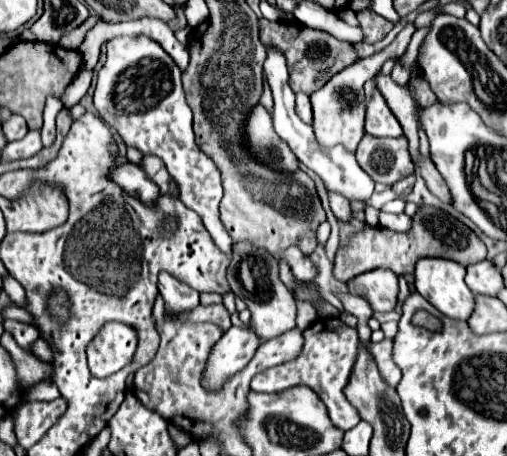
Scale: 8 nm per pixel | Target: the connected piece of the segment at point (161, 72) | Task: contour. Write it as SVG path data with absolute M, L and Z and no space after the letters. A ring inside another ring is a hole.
M114 37L108 41L108 59L98 73L94 107L104 123L118 131L126 145L138 147L142 155L156 155L180 187L180 199L204 221L214 245L230 255L234 241L220 221L218 205L222 183L218 167L200 151L192 131L192 111L184 97L182 71L174 59L150 37Z

